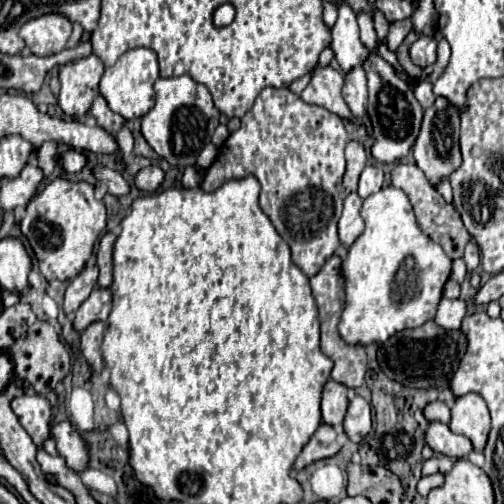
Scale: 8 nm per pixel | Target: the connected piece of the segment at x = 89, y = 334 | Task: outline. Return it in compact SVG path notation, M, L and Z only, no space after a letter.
M92 322L84 332L82 332L82 354L92 366L92 370L102 372L104 360L102 360L102 336L104 336L104 322Z

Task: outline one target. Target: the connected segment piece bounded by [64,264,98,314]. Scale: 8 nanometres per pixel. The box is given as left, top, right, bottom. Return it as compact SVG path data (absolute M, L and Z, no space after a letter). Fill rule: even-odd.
M90 264L86 266L76 278L70 280L66 294L64 294L64 312L72 314L78 310L78 306L90 296L90 292L94 290L98 280L98 266Z

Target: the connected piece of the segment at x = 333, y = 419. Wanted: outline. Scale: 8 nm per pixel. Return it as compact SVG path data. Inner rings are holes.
M328 380L322 392L322 420L330 426L340 426L348 408L348 388L340 382Z

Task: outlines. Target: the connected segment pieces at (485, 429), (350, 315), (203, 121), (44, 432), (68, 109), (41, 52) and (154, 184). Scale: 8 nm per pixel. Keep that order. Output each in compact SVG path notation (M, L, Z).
M480 394L458 396L452 406L450 430L454 434L464 434L472 440L474 450L482 450L490 432L490 414L486 402Z
M384 186L380 192L368 196L362 206L362 218L366 222L364 232L350 246L344 268L344 292L346 304L340 318L340 336L352 346L382 344L400 330L416 328L436 316L436 304L442 300L442 288L450 276L452 260L444 254L440 244L432 242L418 230L408 196L394 186Z
M178 76L158 78L154 82L154 92L154 108L142 116L142 136L146 138L150 148L170 166L196 166L198 154L210 142L220 118L220 112L212 104L210 90L204 84L196 84L190 76Z
M22 394L16 400L12 400L12 412L18 416L20 426L28 432L32 442L42 448L44 440L52 436L50 430L50 418L52 418L52 406L50 400L44 396L28 396Z
M90 54L72 60L60 68L60 92L58 106L66 116L84 120L92 106L94 94L98 94L98 82L102 78L104 64L98 56Z
M56 12L32 18L20 28L22 40L36 56L50 56L62 52L70 34L72 34L72 22Z
M148 166L136 174L136 186L144 192L156 192L164 182L164 172L160 166Z

